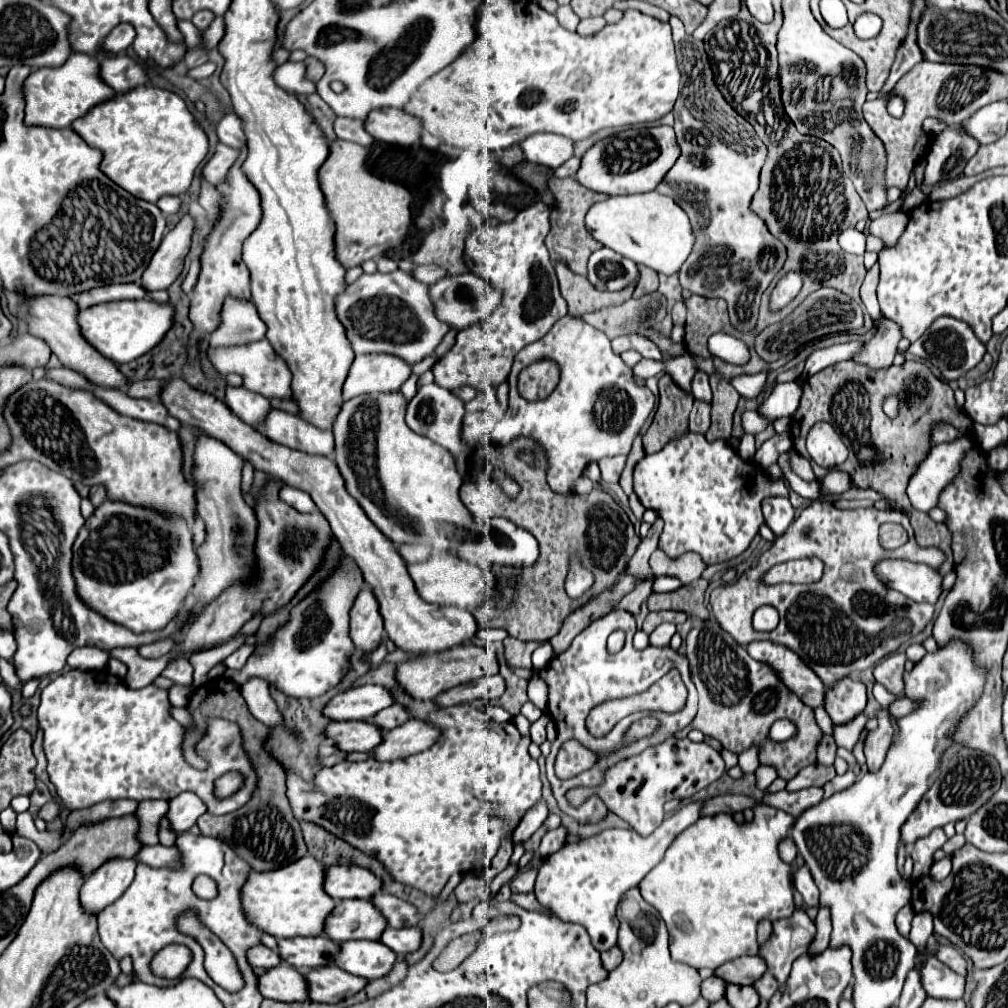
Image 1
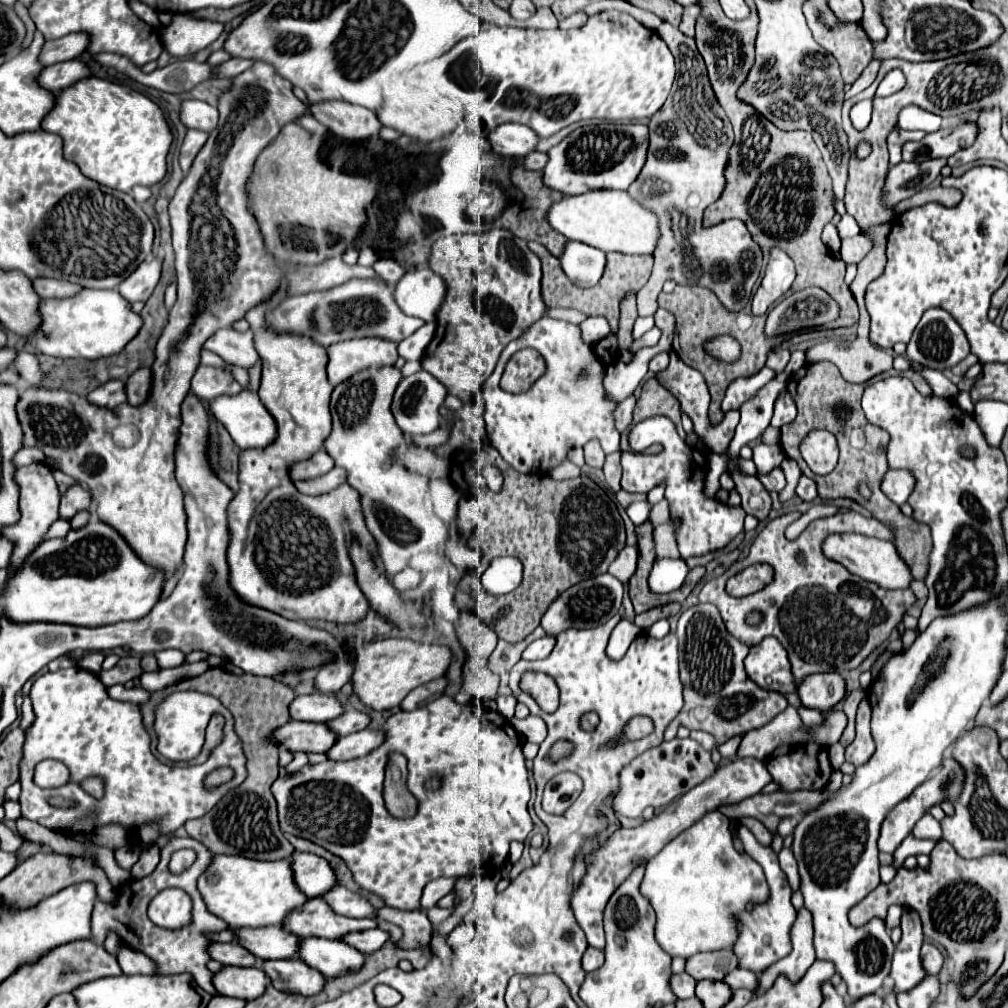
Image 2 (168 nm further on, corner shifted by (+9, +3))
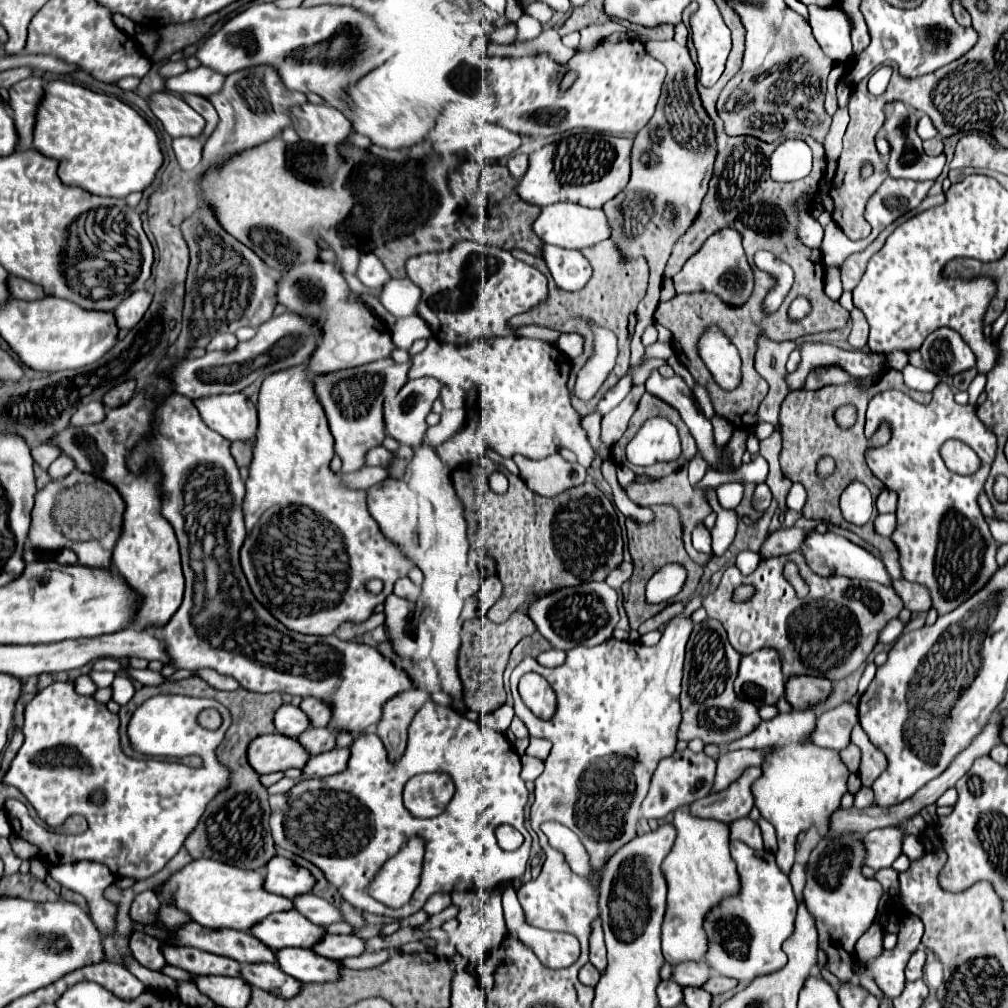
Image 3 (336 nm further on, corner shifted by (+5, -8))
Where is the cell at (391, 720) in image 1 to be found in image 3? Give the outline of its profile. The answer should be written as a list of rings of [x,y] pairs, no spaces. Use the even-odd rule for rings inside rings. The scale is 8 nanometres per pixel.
[[[326,727],[306,729],[306,733],[298,735],[298,739],[302,741],[302,747],[306,749],[306,753],[310,753],[310,755],[326,753],[326,751],[334,749],[334,745],[336,745],[336,733],[332,733]]]

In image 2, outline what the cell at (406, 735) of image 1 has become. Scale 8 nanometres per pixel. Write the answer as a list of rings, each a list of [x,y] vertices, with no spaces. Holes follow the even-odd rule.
[[[372,728],[360,730],[358,734],[338,738],[338,742],[330,748],[328,758],[330,760],[352,760],[352,758],[366,756],[372,750],[376,750],[378,746],[382,746],[384,738],[386,736],[382,730],[372,730]]]

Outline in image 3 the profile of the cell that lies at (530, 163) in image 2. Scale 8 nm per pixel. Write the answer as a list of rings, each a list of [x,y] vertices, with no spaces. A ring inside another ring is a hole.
[[[514,153],[514,155],[508,159],[506,167],[508,167],[510,175],[514,175],[514,177],[518,179],[518,177],[522,177],[522,175],[526,173],[526,167],[528,167],[528,157],[526,157],[524,153]]]

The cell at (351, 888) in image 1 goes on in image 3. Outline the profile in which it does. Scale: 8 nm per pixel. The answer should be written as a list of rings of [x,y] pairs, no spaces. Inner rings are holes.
[[[276,855],[266,863],[264,885],[270,893],[294,899],[296,895],[310,893],[310,889],[314,887],[314,877],[308,869],[298,867],[290,859]]]

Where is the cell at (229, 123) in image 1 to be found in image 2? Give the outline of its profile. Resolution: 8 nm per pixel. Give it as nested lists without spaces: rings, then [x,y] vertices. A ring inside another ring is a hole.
[[[186,100],[182,102],[180,118],[188,128],[210,132],[214,126],[218,126],[218,108],[202,100]]]

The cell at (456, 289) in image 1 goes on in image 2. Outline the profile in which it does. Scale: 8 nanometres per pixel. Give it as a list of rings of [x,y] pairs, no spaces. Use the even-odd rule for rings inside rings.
[[[418,268],[402,276],[394,288],[394,298],[408,316],[436,322],[438,306],[442,306],[446,298],[446,282],[432,270]]]

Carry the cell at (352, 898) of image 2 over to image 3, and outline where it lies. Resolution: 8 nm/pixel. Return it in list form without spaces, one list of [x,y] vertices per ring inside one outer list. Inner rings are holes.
[[[312,893],[294,897],[294,909],[300,911],[306,919],[314,921],[316,925],[330,925],[330,923],[342,921],[342,915],[340,915],[340,911],[336,911],[334,905],[330,905],[326,899],[316,897]]]

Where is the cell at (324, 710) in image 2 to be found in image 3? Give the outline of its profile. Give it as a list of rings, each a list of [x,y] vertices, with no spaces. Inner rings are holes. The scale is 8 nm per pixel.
[[[280,705],[278,713],[274,713],[274,727],[276,727],[276,733],[280,733],[280,735],[298,737],[302,731],[306,731],[310,727],[310,721],[302,713],[300,707]]]

